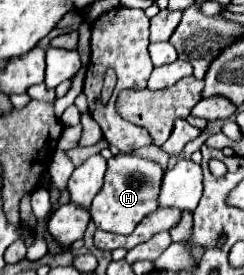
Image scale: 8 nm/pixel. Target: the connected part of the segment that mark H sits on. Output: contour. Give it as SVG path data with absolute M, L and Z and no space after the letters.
M125 153L111 157L107 161L103 189L97 193L97 197L91 203L91 217L95 227L117 235L133 233L133 229L147 215L157 211L161 183L163 183L163 169L159 163L137 155L125 155Z

